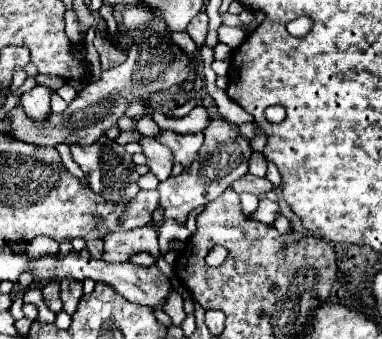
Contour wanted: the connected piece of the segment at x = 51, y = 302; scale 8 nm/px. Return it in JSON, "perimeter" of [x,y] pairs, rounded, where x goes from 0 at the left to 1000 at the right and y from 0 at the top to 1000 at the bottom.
{"perimeter":[[[152,829],[128,832],[110,855],[118,897],[147,926],[162,912],[165,900],[154,879],[157,855]]]}

